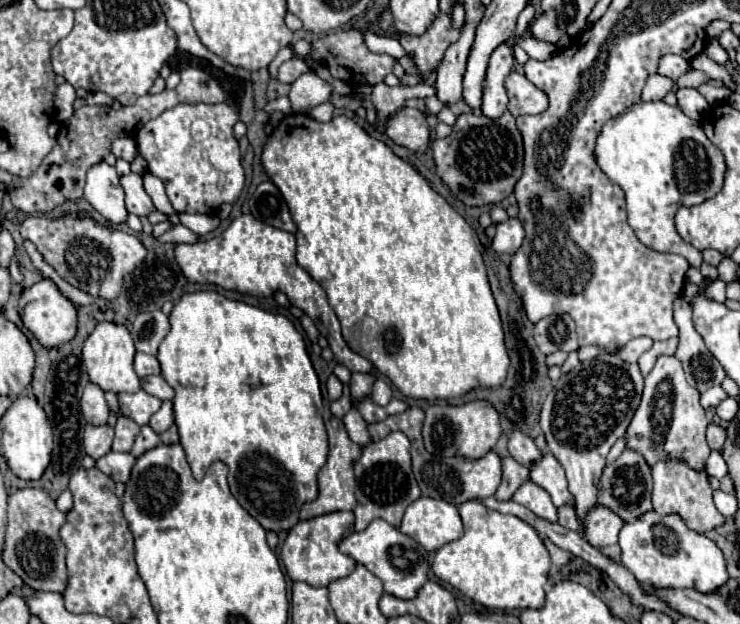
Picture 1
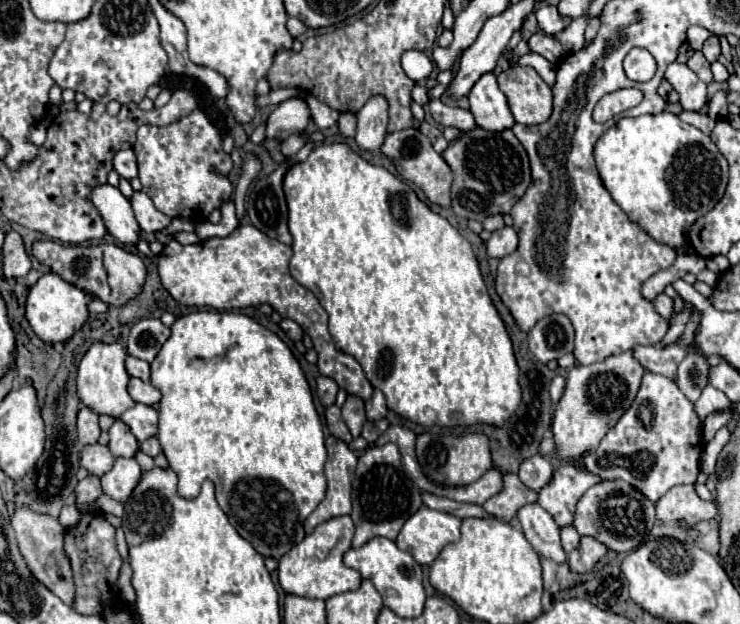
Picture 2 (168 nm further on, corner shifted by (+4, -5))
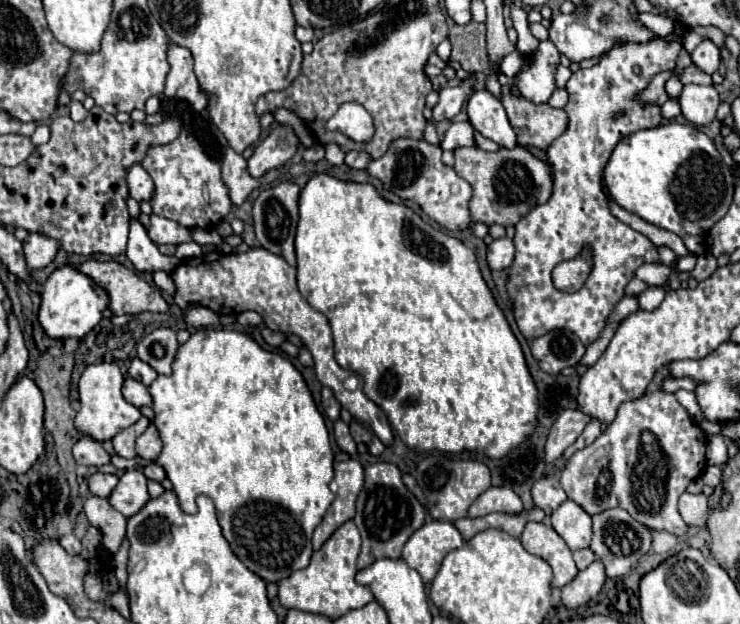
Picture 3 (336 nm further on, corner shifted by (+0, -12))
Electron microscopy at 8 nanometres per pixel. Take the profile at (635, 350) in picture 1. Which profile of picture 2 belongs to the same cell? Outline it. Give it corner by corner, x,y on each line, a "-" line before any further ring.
696,309
694,317
686,323
686,329
676,345
668,345
664,349
658,345
636,345
632,353
646,371
660,373
674,379
678,363
690,353
690,341
694,339
694,331
698,323
700,323
700,311

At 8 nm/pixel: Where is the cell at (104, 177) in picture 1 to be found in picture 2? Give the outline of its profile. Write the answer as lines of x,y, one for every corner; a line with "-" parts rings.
96,185
92,193
94,207
104,219
104,225
108,233
124,243
124,245
134,245
140,237
140,227
134,219
130,201
120,193
118,187
112,185

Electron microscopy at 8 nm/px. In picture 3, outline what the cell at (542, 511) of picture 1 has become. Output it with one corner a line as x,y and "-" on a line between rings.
530,522
530,524
526,524
520,540
522,540
522,546
526,548
526,552
544,558
552,566
552,570
554,570
552,586
554,588
558,588
558,590
564,588
578,574
578,568
572,560
572,550
556,534
554,528
546,526
542,522

